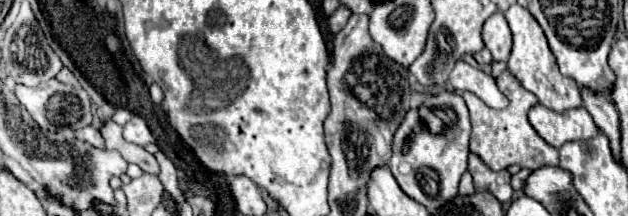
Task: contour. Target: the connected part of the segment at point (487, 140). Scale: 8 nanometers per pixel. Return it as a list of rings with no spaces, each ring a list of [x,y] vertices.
[[[507,70],[497,78],[499,90],[509,98],[509,106],[505,110],[491,110],[485,106],[475,94],[465,92],[463,100],[471,114],[471,150],[491,168],[491,170],[503,170],[511,164],[517,164],[521,168],[535,170],[539,166],[557,166],[559,154],[555,148],[551,148],[529,124],[527,112],[537,104],[537,98],[527,92]]]

